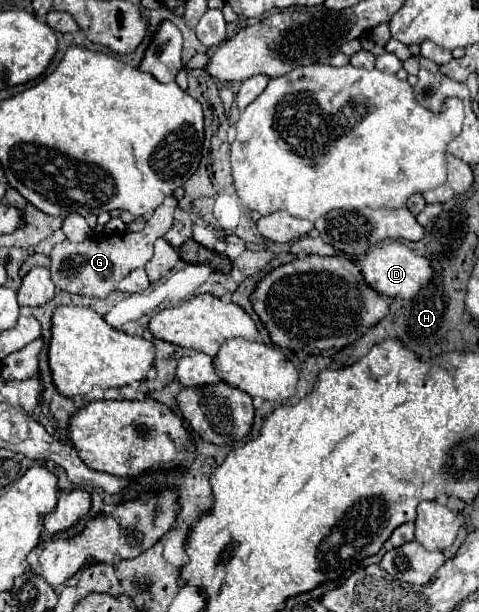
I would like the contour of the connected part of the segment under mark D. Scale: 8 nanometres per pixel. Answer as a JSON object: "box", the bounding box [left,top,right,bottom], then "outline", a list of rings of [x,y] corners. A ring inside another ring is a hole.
{"box":[360,242,434,298],"outline":[[[400,242],[374,244],[370,248],[370,252],[360,260],[360,270],[362,270],[362,276],[366,278],[366,282],[374,290],[378,290],[378,294],[390,296],[390,298],[412,298],[434,276],[430,262]]]}

